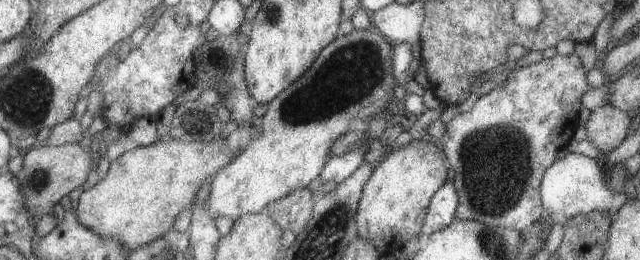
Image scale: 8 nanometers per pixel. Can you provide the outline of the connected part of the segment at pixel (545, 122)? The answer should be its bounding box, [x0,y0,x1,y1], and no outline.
[436,52,588,232]

